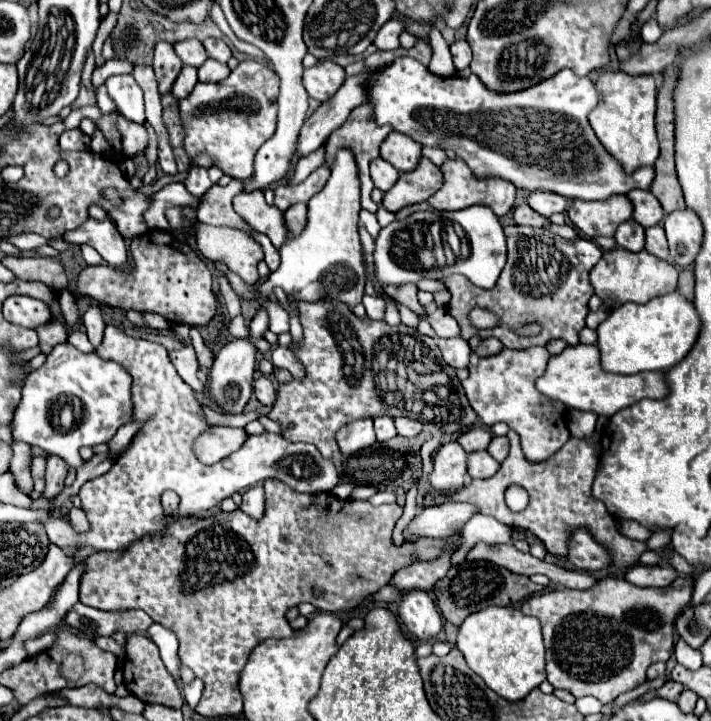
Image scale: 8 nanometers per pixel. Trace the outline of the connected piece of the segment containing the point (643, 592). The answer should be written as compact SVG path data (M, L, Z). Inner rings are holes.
M693 576L677 578L667 588L641 588L619 578L605 578L591 590L551 590L531 596L523 602L521 612L541 620L547 650L547 680L553 688L565 688L575 698L593 696L601 704L613 702L619 694L647 680L645 670L655 662L667 662L675 646L675 616L691 602Z

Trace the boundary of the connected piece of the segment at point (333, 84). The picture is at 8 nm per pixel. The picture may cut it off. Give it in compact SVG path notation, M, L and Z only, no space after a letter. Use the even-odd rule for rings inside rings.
M321 60L313 68L307 68L303 72L303 86L307 94L319 102L331 98L341 88L343 80L345 70L331 60Z

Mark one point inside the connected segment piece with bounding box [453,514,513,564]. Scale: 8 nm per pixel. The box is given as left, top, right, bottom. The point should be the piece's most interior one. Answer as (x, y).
(479, 529)

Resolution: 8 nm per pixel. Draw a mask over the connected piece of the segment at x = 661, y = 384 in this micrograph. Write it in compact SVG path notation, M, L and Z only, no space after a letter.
M567 346L559 356L553 356L547 364L547 370L541 378L537 378L537 390L553 400L563 402L569 408L591 410L599 416L613 416L621 408L627 408L643 398L661 400L667 396L669 388L665 382L665 372L639 372L635 376L611 374L601 368L597 346Z

